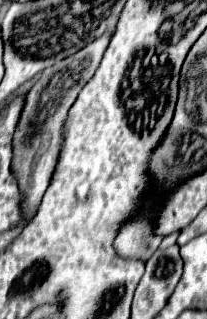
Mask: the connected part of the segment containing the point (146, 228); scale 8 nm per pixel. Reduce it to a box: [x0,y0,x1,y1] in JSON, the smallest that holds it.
[115,212,178,262]

